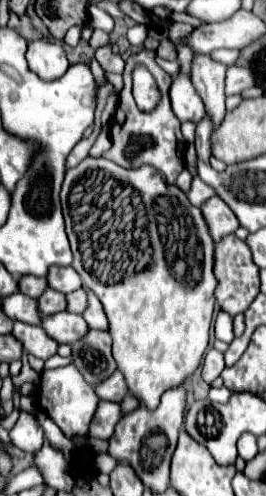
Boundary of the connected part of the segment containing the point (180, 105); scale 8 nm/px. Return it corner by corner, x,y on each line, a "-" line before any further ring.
181,72
177,78
173,78
171,90
171,104
173,104
173,112
181,122
193,122
199,124
205,116
205,108
201,98
197,96
191,80

